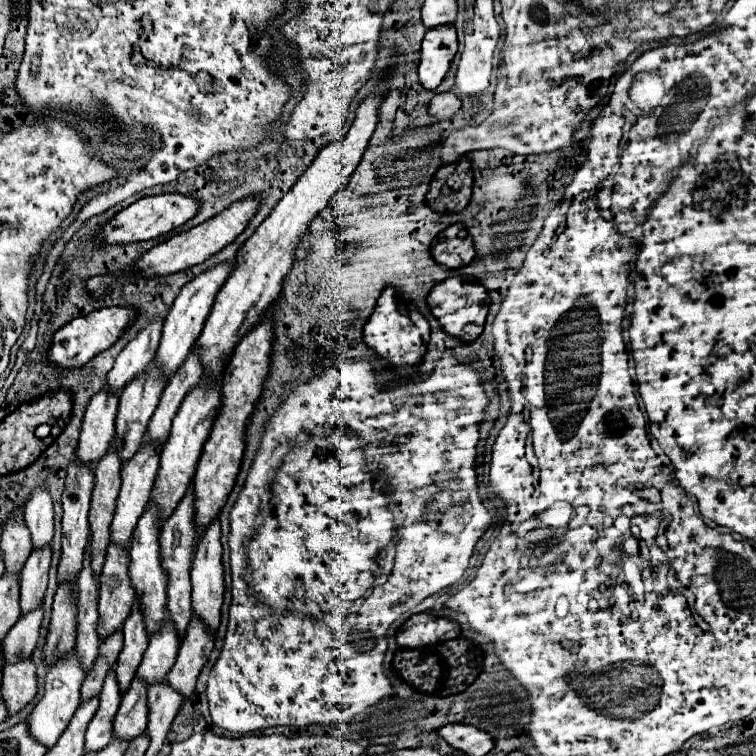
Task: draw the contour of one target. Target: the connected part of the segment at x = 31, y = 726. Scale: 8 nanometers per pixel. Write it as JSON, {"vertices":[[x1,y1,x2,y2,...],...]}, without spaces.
{"vertices":[[68,654,64,656,64,660,56,662,46,676,46,684,44,684,44,698,36,704,36,708,32,710,32,714,28,716,28,732,34,740,38,740,40,744,44,744,46,748,52,748,58,738,62,736,62,732,66,730,70,718,74,716,76,708,80,706,80,686,84,682,84,670,76,658,76,654]]}

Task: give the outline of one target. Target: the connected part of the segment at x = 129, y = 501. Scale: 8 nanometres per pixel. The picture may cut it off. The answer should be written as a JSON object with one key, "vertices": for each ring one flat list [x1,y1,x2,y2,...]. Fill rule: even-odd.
{"vertices":[[142,446,132,460,124,462,122,466,122,488,116,500,116,510,114,510,114,518,110,524,110,542,118,544,118,546,128,546,132,532,140,520,140,516,144,514,144,508,150,500,150,490,158,472,158,460,160,460,160,450,154,446]]}

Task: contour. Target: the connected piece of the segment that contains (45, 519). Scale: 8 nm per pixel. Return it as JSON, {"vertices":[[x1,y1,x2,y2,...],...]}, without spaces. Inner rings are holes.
{"vertices":[[38,488,32,492,24,508,24,520,32,534,32,546,46,548,54,536,54,510,48,490]]}

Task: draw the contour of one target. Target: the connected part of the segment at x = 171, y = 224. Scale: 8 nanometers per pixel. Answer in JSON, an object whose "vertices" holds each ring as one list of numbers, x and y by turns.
{"vertices":[[186,194,148,196,148,198,134,202,126,210,118,212,108,224,104,224,100,228,100,232,96,234,96,240,108,240,110,244,126,244,126,242,130,244,130,242,152,240,152,238,158,238,158,236,186,224,190,218,194,218,198,214,198,208,200,208,200,202]]}

